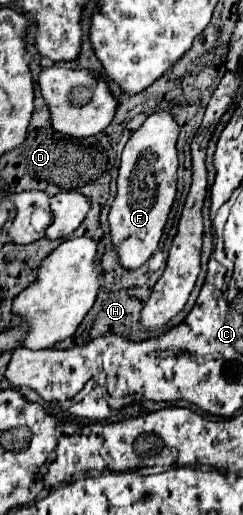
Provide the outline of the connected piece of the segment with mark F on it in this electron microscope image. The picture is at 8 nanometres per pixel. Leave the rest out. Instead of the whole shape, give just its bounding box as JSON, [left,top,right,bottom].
[108,111,180,271]

